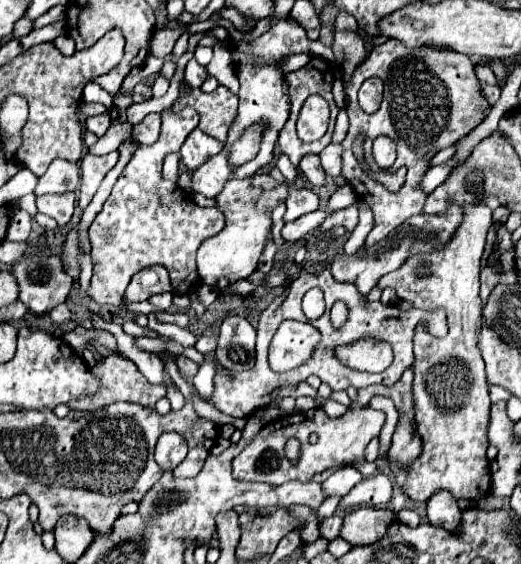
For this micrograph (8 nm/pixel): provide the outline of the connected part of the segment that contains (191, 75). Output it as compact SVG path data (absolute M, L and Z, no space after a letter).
M195 59L189 61L187 69L185 69L185 85L187 89L195 89L201 87L201 83L207 79L207 71L203 65L199 65Z

